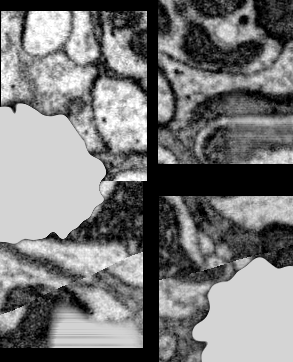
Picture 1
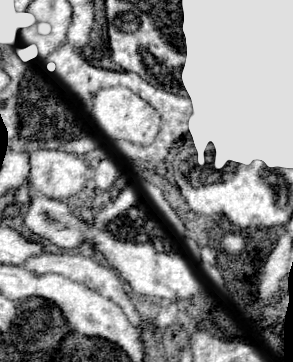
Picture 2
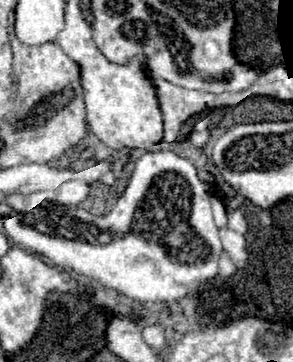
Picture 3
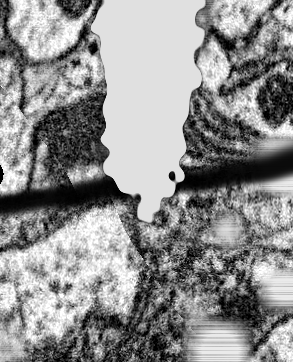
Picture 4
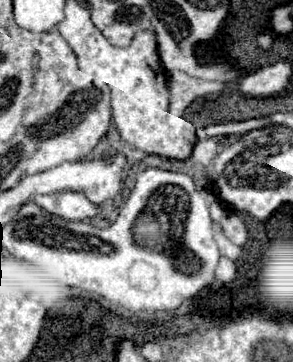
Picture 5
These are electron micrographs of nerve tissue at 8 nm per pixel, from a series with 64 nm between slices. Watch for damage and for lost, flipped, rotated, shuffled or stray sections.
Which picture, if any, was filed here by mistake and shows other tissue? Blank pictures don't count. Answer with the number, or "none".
4

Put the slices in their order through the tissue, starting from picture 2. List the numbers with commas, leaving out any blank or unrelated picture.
2, 1, 3, 5

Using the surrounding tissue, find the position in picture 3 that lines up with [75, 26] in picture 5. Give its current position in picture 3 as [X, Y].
[74, 38]

